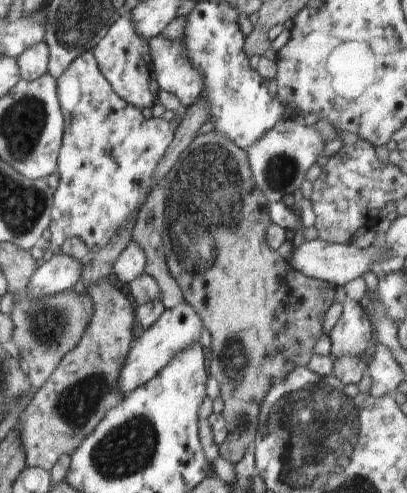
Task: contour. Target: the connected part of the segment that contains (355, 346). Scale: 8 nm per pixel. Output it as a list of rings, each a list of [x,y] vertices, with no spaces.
[[[346,299],[342,303],[342,314],[333,329],[329,332],[330,357],[359,355],[367,350],[372,356],[376,349],[372,341],[373,326],[364,312],[365,308],[358,301]]]

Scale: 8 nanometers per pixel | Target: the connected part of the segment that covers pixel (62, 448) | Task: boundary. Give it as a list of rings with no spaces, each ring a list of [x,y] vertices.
[[[108,277],[98,279],[87,288],[93,302],[93,313],[87,329],[79,343],[64,355],[54,372],[34,394],[27,407],[20,413],[16,426],[19,428],[21,445],[25,452],[26,467],[40,467],[50,472],[62,455],[71,455],[82,439],[85,439],[103,419],[106,411],[121,403],[123,396],[117,390],[117,380],[125,363],[126,355],[132,346],[132,326],[134,308],[128,298],[116,286],[110,284]]]

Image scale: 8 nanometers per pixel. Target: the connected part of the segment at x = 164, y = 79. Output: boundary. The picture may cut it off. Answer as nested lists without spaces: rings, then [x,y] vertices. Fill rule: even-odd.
[[[160,34],[148,46],[159,88],[177,96],[184,108],[194,104],[201,96],[203,76],[190,65],[183,40],[166,40]]]

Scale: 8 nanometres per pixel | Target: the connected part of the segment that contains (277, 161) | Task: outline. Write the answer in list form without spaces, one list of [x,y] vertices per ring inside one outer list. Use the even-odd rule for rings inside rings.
[[[299,115],[300,118],[297,122],[290,116],[278,121],[268,132],[265,132],[262,138],[258,139],[256,143],[250,144],[245,150],[255,187],[263,192],[270,203],[278,202],[285,194],[293,194],[297,188],[300,188],[309,168],[316,161],[323,160],[322,151],[326,142],[322,140],[322,136],[315,129],[315,126],[306,126],[304,123],[305,115]]]

